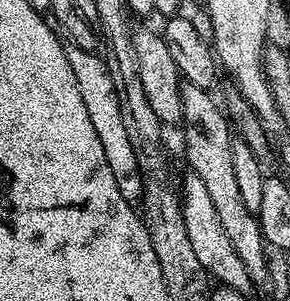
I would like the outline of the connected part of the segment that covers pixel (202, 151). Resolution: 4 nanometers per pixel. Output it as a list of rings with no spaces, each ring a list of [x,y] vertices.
[[[188,82],[181,88],[181,108],[183,117],[183,150],[187,153],[190,173],[196,174],[205,184],[209,196],[213,199],[213,208],[221,219],[221,228],[225,228],[225,236],[229,236],[233,248],[237,248],[237,256],[249,268],[252,283],[268,281],[268,255],[263,255],[265,243],[256,214],[245,208],[245,199],[241,197],[241,187],[237,185],[237,175],[233,173],[233,126],[225,113],[224,107],[211,99],[210,89],[202,90]]]

